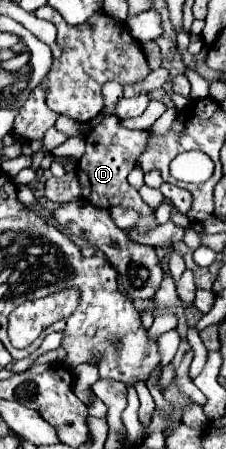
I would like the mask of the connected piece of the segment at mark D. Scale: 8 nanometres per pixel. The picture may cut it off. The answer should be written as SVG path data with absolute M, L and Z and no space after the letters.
M104 117L104 121L90 129L84 139L86 139L86 151L78 161L78 181L84 191L84 199L98 207L98 209L112 209L112 207L122 207L122 209L134 209L140 213L138 223L132 227L136 233L144 235L150 229L158 227L156 221L156 211L140 197L140 193L126 181L128 173L134 169L138 163L138 157L144 153L148 145L148 131L132 131L120 125L118 117Z

